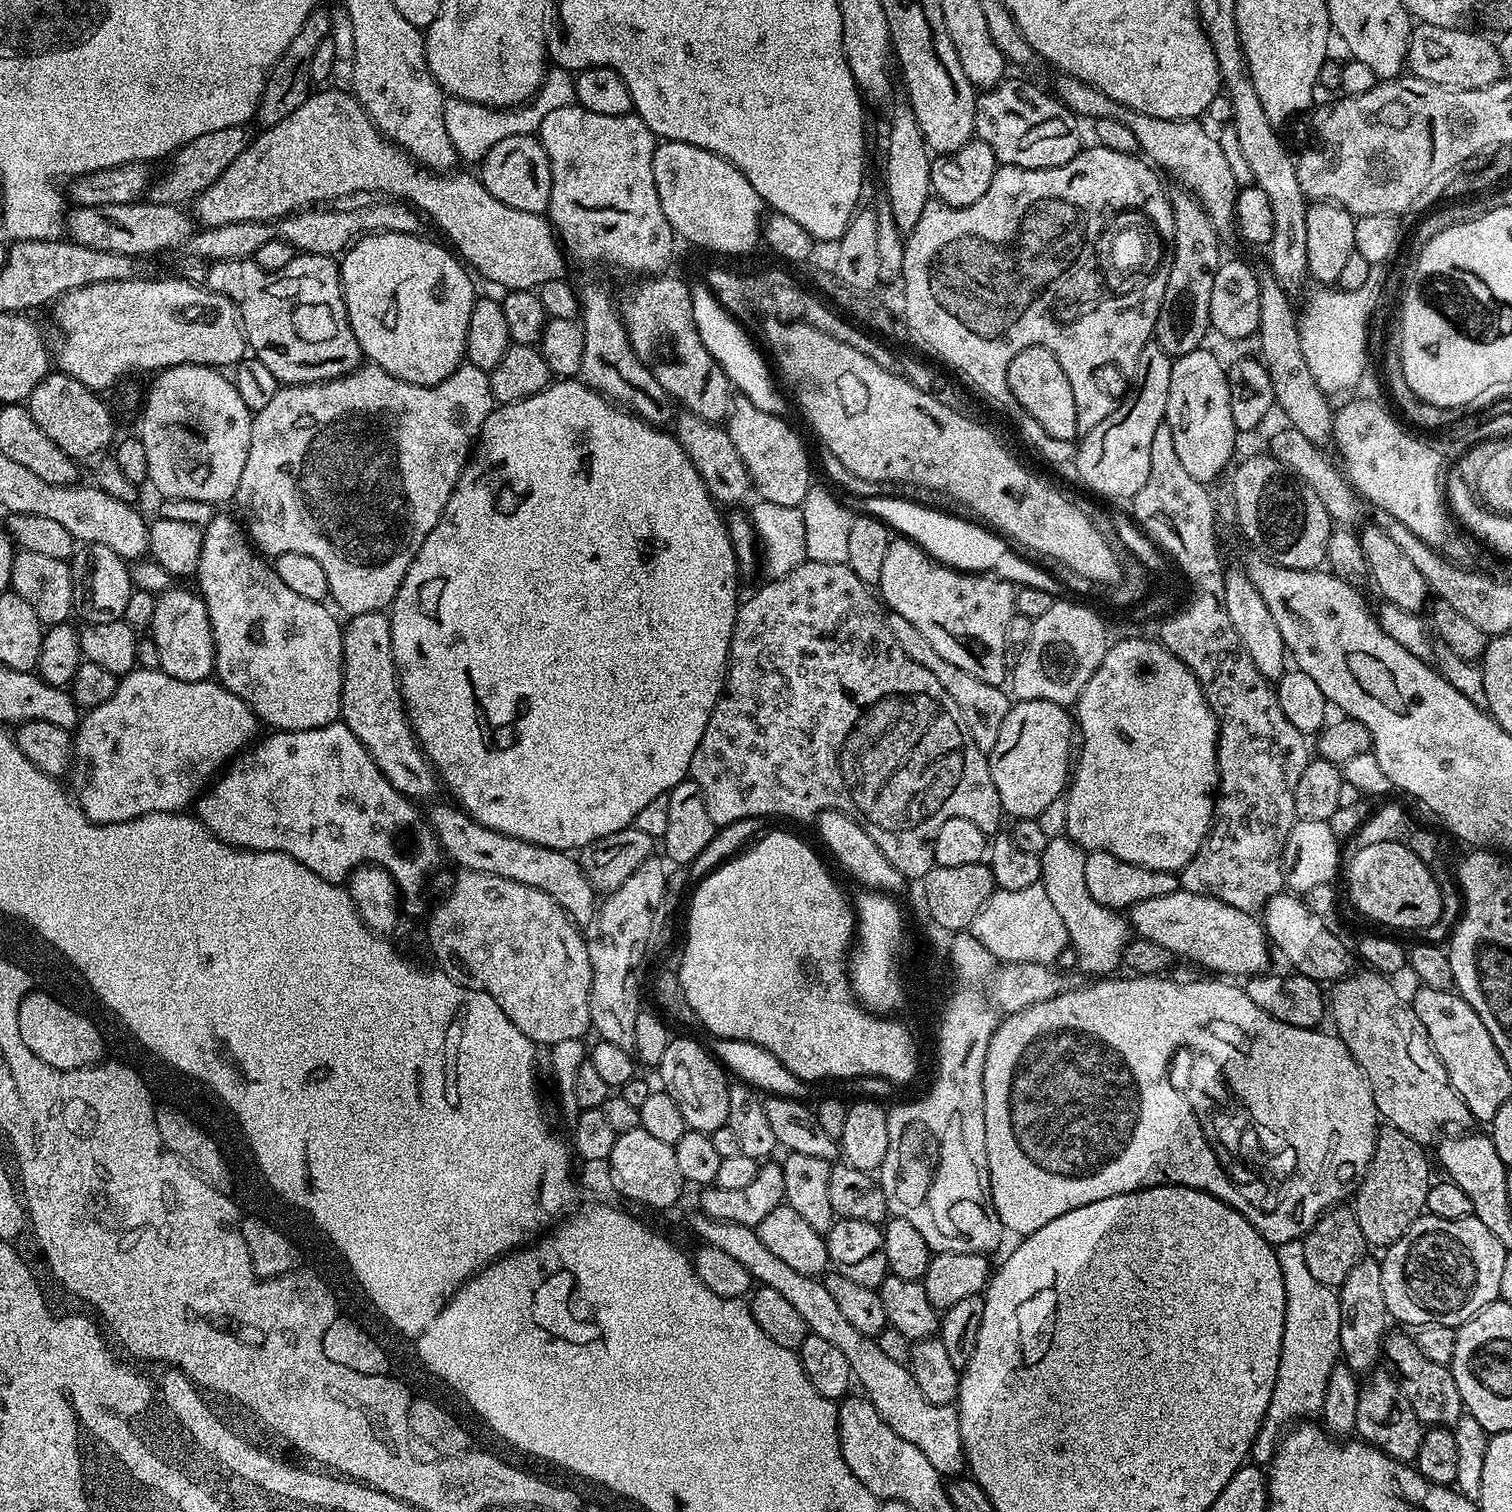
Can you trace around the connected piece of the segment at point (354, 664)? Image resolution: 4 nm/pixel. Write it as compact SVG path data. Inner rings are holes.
M387 611L367 612L351 617L343 625L342 631L342 702L340 703L340 720L362 742L362 746L374 758L378 770L394 786L394 790L403 796L417 798L416 796L432 796L438 789L438 777L427 756L424 755L416 734L408 725L408 713L404 710L404 699L400 693L400 678L396 675L396 663L392 653L392 635L390 626L392 621Z

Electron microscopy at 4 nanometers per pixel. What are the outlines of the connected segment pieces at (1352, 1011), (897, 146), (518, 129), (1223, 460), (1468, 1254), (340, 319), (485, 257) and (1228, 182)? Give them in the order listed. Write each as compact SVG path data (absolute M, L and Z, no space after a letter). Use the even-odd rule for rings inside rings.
M1371 970L1363 971L1353 971L1331 985L1330 1020L1332 1016L1333 1022L1336 1023L1335 1035L1339 1036L1341 1042L1350 1050L1354 1062L1358 1062L1358 1066L1366 1074L1370 1090L1374 1094L1377 1113L1383 1119L1385 1116L1388 1119L1385 1121L1391 1127L1402 1130L1402 1134L1414 1138L1422 1145L1427 1145L1428 1140L1435 1141L1445 1131L1443 1128L1447 1124L1471 1125L1472 1111L1464 1105L1464 1099L1448 1081L1446 1070L1426 1034L1426 1026L1418 1022L1418 1014L1412 1009L1411 1003L1405 997L1404 1000L1400 997L1399 990L1392 985L1393 981L1389 977Z
M900 104L893 110L888 124L888 145L884 148L884 192L888 195L886 203L901 234L912 232L914 226L918 226L918 218L922 218L922 210L926 210L932 196L930 170L934 156L919 129L916 112L917 109L908 104Z
M552 66L547 69L535 97L527 104L517 104L514 108L487 108L485 104L475 104L469 100L460 100L457 96L448 96L444 102L446 134L450 134L450 142L454 142L461 161L480 162L495 144L502 142L502 138L539 133L540 123L542 118L546 118L546 114L550 114L553 110L571 108L575 104L575 75L569 69Z
M1201 346L1190 350L1190 354L1182 354L1175 357L1172 361L1172 373L1170 374L1170 398L1166 398L1166 414L1164 415L1166 423L1170 426L1170 434L1174 434L1174 450L1178 454L1178 459L1182 462L1182 467L1190 473L1190 478L1198 478L1198 482L1202 485L1211 485L1211 480L1219 478L1223 472L1224 467L1228 463L1233 463L1232 455L1236 452L1236 437L1238 437L1238 431L1235 426L1234 418L1231 417L1231 390L1228 385L1228 373L1225 365L1220 365L1220 360L1212 352L1207 352L1207 347Z
M1421 1214L1413 1224L1406 1230L1406 1234L1402 1234L1402 1238L1398 1238L1398 1242L1389 1244L1383 1249L1382 1259L1380 1260L1380 1269L1382 1270L1382 1298L1386 1298L1386 1310L1389 1317L1393 1321L1401 1320L1404 1324L1412 1324L1411 1326L1419 1326L1421 1324L1445 1324L1451 1328L1465 1324L1470 1317L1478 1314L1488 1304L1500 1299L1500 1287L1502 1286L1502 1266L1506 1263L1509 1253L1502 1246L1502 1242L1498 1242L1498 1238L1494 1238L1494 1234L1490 1234L1490 1230L1486 1230L1486 1226L1482 1226L1482 1222L1473 1215L1466 1218L1438 1218L1437 1216L1429 1216Z
M298 254L290 266L282 270L262 270L255 259L217 260L209 263L206 286L230 298L240 313L240 326L251 355L262 362L281 385L316 384L319 380L333 380L361 367L362 353L352 336L348 311L344 305L344 289L340 287L340 266L333 257Z
M340 88L313 91L308 100L294 110L294 114L282 118L282 122L274 126L264 128L261 133L246 150L242 150L242 154L238 154L238 158L234 158L234 162L230 162L230 166L226 166L226 170L222 170L222 176L214 182L214 186L206 186L206 190L196 196L194 216L199 223L201 220L204 228L238 222L279 222L285 216L309 206L344 202L347 196L356 196L359 192L385 192L385 197L399 198L415 208L421 217L428 219L429 216L433 226L445 236L443 239L450 245L451 251L473 273L481 272L490 283L501 284L501 289L531 292L551 280L565 279L566 253L547 215L514 210L514 206L498 202L498 198L494 198L494 194L490 194L490 190L486 190L486 186L473 173L471 176L468 172L452 170L441 174L416 163L407 152L376 129L376 123L368 117L351 91L344 89L343 92Z
M1061 75L1060 81L1054 89L1055 95L1060 103L1066 105L1077 117L1085 118L1089 116L1092 122L1101 120L1102 118L1114 118L1118 122L1124 122L1126 126L1130 126L1130 130L1134 133L1134 138L1138 138L1138 146L1140 152L1157 169L1169 172L1172 176L1177 176L1181 180L1183 187L1204 207L1206 214L1210 218L1210 222L1214 226L1217 236L1227 238L1236 232L1236 193L1238 185L1234 178L1234 170L1230 170L1230 162L1226 162L1226 154L1222 154L1222 146L1219 139L1215 135L1211 136L1206 129L1200 125L1199 119L1195 120L1167 120L1166 118L1154 118L1150 114L1142 114L1130 110L1126 106L1122 106L1118 102L1114 102L1114 98L1110 98L1106 94L1102 94L1102 90L1098 90L1094 86L1090 86L1086 82L1082 82L1073 76Z

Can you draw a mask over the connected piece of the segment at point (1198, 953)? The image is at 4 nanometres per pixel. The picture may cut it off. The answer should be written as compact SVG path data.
M1183 890L1162 898L1146 898L1146 902L1132 905L1130 928L1139 939L1158 942L1158 946L1166 946L1173 957L1185 956L1209 968L1212 974L1247 978L1261 975L1270 968L1270 941L1264 933L1263 923L1253 913L1235 909L1218 898Z

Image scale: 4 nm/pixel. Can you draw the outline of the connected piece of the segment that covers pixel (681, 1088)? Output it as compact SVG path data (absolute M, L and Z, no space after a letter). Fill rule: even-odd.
M669 1039L666 1054L658 1065L663 1091L678 1102L682 1118L694 1132L711 1134L728 1122L730 1110L730 1076L723 1064L718 1061L707 1047L696 1040Z

